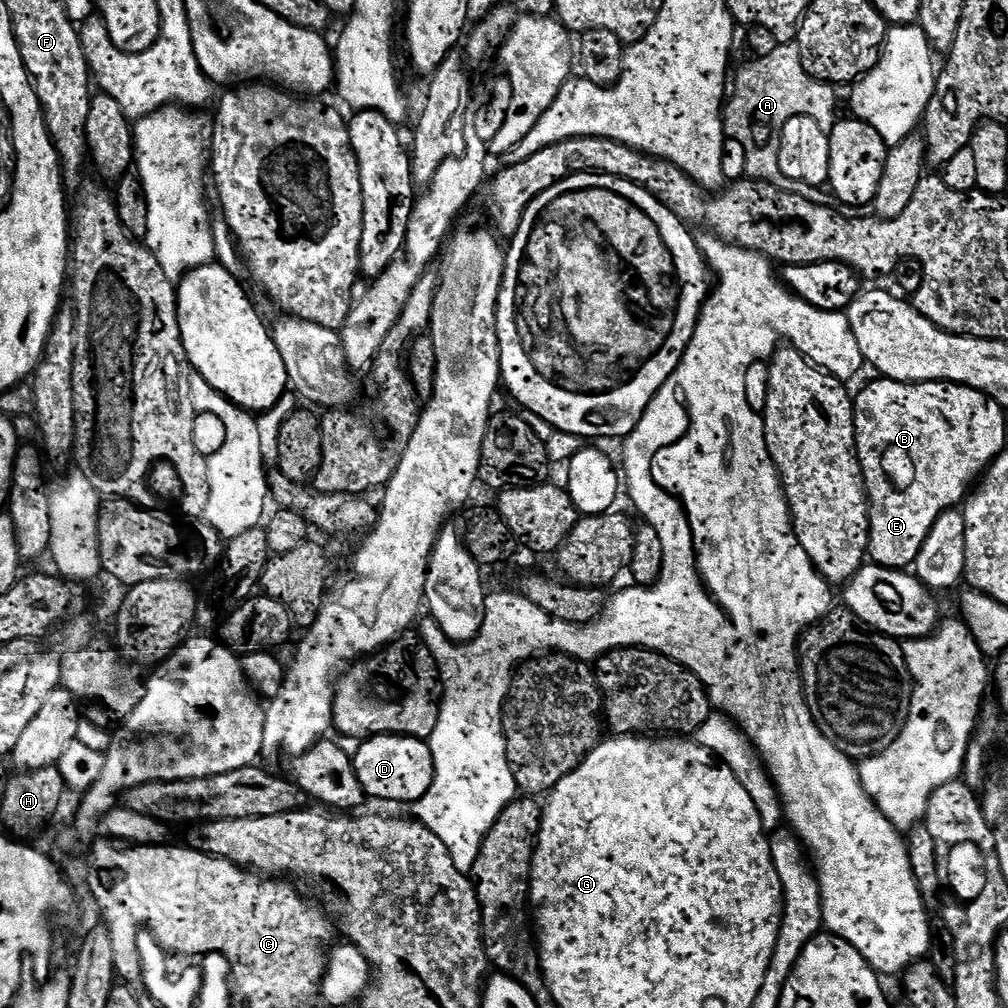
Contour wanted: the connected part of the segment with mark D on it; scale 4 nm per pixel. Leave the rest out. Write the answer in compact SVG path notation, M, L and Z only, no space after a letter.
M373 736L352 756L352 765L362 782L365 793L376 800L393 800L396 804L411 805L420 800L434 782L434 760L427 740L413 736Z

